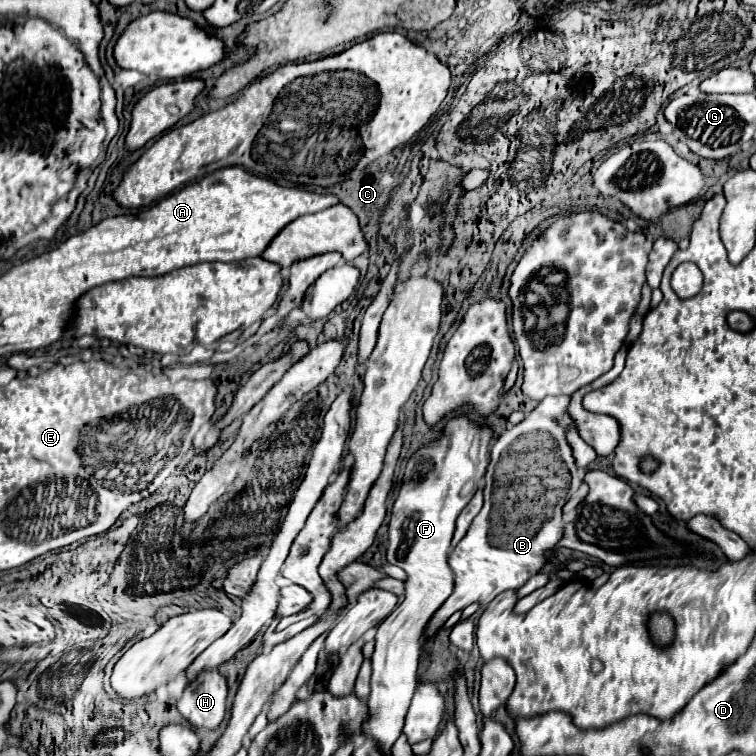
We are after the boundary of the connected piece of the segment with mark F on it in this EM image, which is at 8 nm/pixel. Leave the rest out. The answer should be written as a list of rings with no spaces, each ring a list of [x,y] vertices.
[[[466,415],[448,419],[444,435],[410,457],[398,499],[392,507],[386,557],[392,565],[398,565],[408,573],[406,599],[382,621],[382,625],[378,625],[372,655],[372,691],[368,699],[370,717],[364,725],[366,737],[376,739],[386,755],[390,755],[392,743],[402,733],[406,707],[410,707],[410,699],[416,691],[420,637],[430,615],[434,615],[434,611],[438,611],[438,607],[452,595],[454,575],[448,565],[448,549],[454,535],[454,523],[472,499],[488,467],[490,441],[492,431],[474,425]]]

